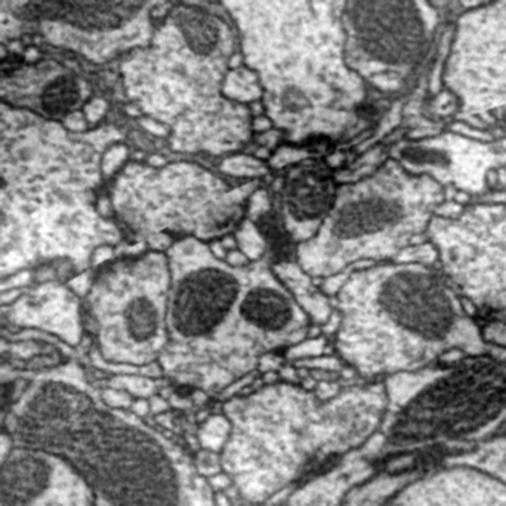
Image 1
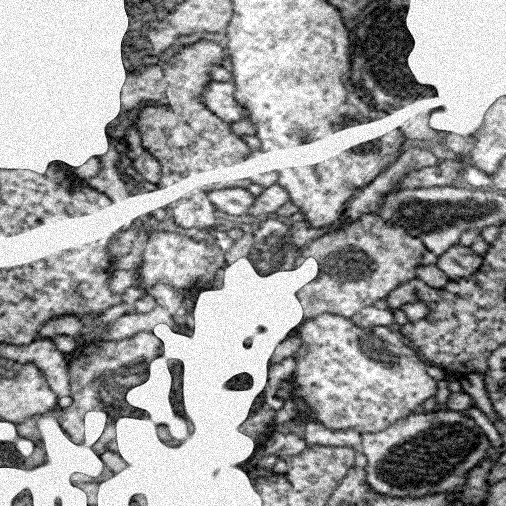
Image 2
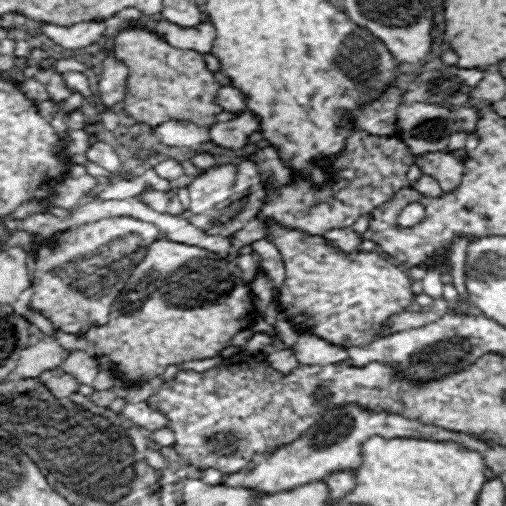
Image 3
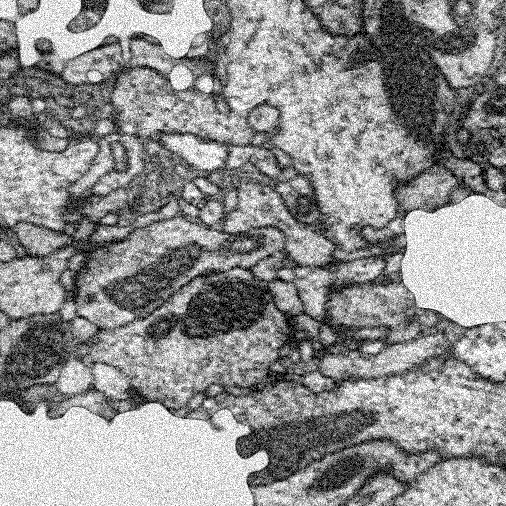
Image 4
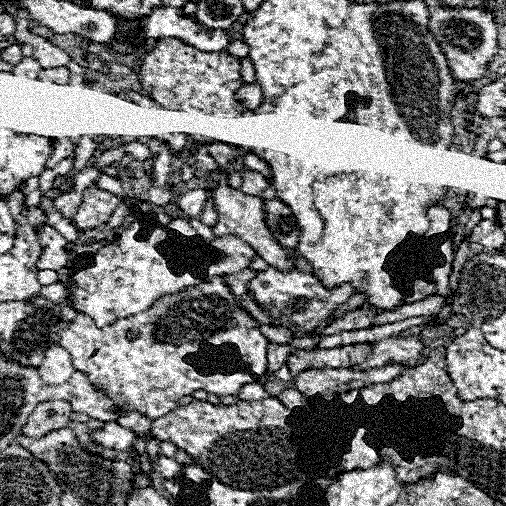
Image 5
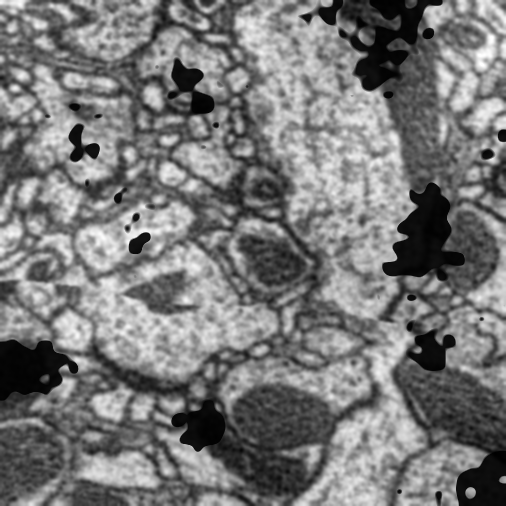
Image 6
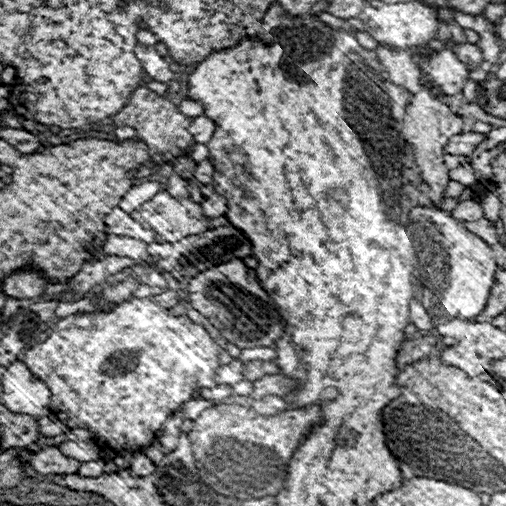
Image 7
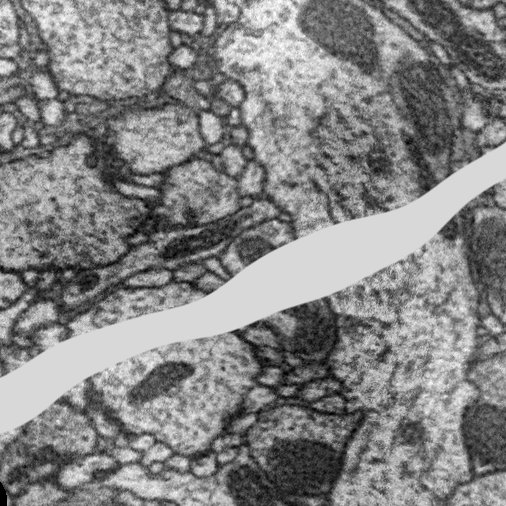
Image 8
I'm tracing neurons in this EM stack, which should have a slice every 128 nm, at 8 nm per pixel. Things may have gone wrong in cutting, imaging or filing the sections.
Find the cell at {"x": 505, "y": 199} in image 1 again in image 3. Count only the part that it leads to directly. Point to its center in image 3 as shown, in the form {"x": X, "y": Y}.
{"x": 448, "y": 170}

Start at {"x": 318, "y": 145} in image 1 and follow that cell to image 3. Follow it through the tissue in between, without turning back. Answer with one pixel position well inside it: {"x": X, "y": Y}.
{"x": 234, "y": 134}

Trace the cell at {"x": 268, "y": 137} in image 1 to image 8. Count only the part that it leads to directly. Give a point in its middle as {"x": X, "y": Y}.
{"x": 229, "y": 91}

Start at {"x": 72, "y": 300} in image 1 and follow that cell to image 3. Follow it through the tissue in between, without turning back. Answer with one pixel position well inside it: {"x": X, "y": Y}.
{"x": 6, "y": 278}

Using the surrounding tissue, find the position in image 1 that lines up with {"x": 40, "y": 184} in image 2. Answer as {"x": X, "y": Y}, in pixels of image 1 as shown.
{"x": 32, "y": 141}

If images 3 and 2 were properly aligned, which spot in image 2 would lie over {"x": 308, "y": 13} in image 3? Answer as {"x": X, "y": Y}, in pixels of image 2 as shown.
{"x": 325, "y": 76}

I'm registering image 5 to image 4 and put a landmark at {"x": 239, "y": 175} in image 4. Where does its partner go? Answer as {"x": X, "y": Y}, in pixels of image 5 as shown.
{"x": 231, "y": 181}

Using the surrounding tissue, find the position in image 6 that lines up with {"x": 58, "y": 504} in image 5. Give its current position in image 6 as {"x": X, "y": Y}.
{"x": 75, "y": 471}

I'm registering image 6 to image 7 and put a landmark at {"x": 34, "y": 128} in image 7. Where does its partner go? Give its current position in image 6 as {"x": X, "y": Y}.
{"x": 62, "y": 60}

